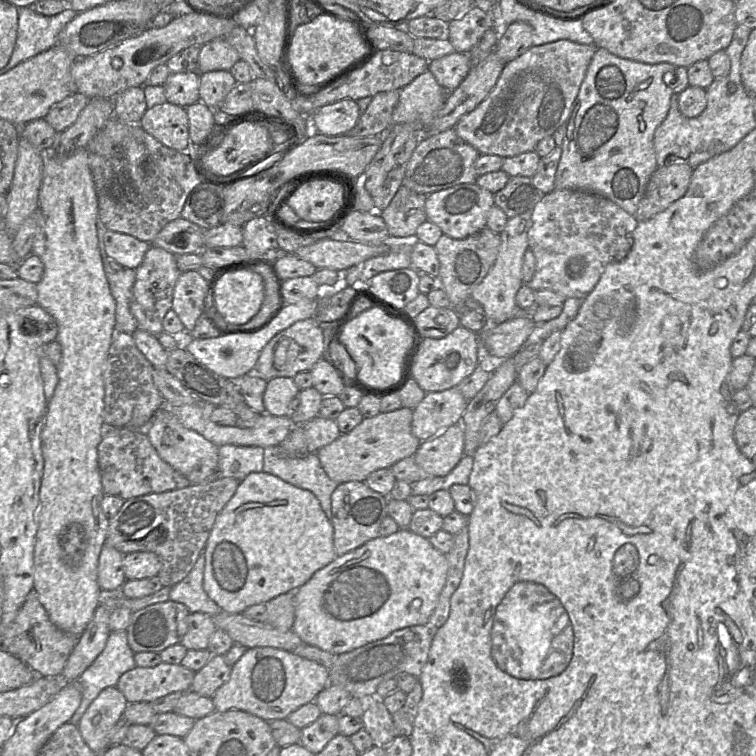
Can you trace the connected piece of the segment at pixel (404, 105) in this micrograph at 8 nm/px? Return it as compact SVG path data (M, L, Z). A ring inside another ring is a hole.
M425 71L400 89L399 101L392 114L392 124L421 121L427 126L445 103L448 92L441 87L430 71Z

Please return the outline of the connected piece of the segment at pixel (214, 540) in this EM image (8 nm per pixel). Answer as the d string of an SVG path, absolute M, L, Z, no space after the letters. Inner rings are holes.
M253 472L240 482L232 498L216 517L205 546L203 588L223 612L241 614L250 606L266 603L301 587L336 556L334 529L316 496L275 475Z

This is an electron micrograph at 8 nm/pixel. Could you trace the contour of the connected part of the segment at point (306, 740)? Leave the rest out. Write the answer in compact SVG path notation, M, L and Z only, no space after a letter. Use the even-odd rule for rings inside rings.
M322 714L316 721L301 729L299 744L317 754L338 734L339 715Z

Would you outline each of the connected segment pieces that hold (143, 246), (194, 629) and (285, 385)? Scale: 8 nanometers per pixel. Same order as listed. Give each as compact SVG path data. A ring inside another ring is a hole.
M107 230L104 235L106 254L124 268L136 269L143 261L151 243L136 237Z
M189 613L180 644L187 650L206 650L210 636L217 630L211 615Z
M277 377L268 380L263 395L265 413L289 417L296 408L300 391L293 378Z

